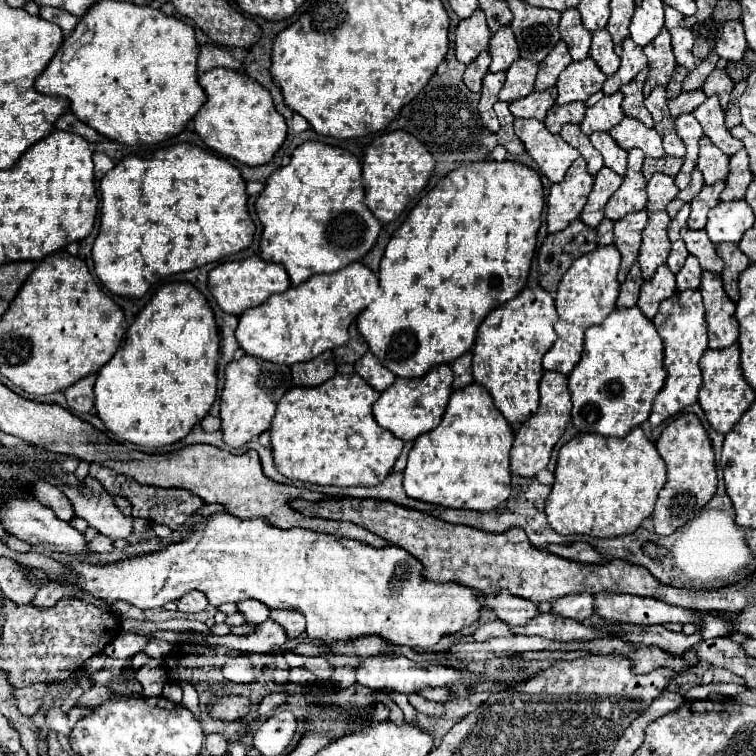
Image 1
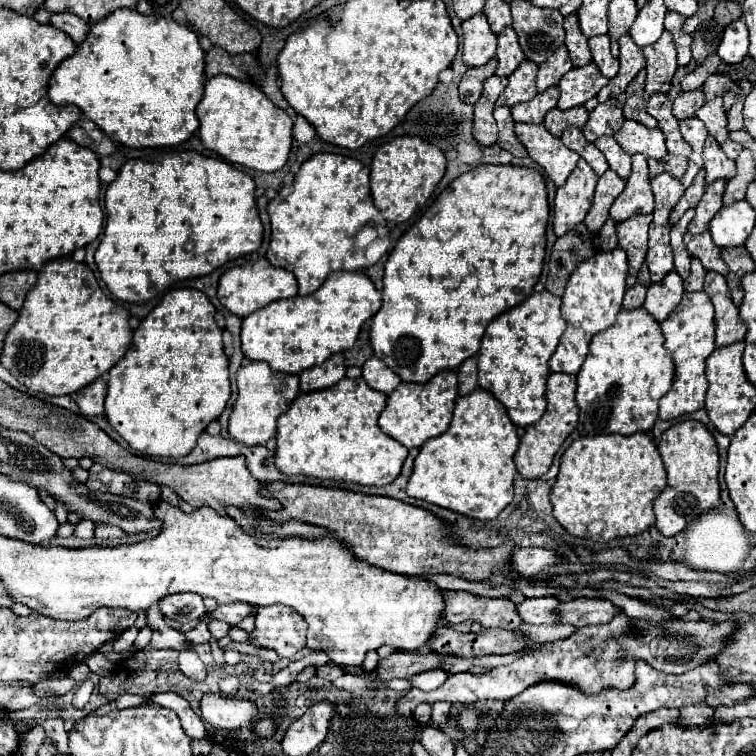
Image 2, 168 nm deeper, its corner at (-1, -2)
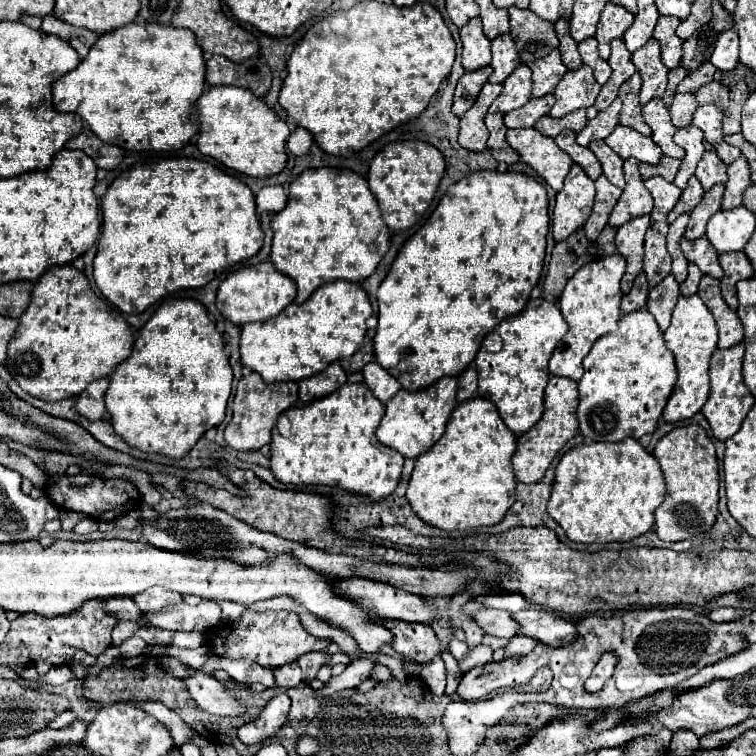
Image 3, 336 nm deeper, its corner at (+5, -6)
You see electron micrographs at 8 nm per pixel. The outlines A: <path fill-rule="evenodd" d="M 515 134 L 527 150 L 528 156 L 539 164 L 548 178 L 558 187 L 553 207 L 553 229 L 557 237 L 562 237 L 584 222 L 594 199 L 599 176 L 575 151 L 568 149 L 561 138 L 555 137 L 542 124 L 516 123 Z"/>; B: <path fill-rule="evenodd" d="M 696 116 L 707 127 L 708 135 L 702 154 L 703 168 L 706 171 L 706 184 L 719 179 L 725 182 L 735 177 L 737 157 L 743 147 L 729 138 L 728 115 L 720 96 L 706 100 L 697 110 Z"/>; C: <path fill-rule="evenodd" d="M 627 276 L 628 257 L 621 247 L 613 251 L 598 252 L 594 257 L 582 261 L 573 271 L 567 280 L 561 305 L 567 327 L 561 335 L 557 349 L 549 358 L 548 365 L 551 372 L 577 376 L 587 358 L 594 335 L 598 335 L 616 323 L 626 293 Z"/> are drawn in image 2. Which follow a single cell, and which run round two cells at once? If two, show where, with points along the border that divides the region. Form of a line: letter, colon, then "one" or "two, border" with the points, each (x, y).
A: two, border (580, 158), (566, 180), (558, 187)
B: two, border (710, 134), (720, 148), (734, 160)
C: one

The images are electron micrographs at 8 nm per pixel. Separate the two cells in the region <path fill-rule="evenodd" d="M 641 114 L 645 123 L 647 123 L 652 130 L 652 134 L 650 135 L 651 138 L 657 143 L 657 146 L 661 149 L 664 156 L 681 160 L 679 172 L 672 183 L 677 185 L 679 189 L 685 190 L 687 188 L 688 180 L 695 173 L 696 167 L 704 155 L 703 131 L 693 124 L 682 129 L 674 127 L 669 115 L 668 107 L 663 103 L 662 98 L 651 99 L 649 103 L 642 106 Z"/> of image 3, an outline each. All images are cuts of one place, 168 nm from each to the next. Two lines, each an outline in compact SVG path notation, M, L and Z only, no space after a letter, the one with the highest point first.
M662 98L651 99L642 106L641 114L652 130L651 138L657 143L664 156L684 159L686 151L674 143L676 127L673 126L668 107L663 103Z
M691 124L682 129L676 128L673 140L686 151L686 154L681 160L679 172L672 183L679 189L685 190L688 180L695 173L696 167L704 155L704 133Z

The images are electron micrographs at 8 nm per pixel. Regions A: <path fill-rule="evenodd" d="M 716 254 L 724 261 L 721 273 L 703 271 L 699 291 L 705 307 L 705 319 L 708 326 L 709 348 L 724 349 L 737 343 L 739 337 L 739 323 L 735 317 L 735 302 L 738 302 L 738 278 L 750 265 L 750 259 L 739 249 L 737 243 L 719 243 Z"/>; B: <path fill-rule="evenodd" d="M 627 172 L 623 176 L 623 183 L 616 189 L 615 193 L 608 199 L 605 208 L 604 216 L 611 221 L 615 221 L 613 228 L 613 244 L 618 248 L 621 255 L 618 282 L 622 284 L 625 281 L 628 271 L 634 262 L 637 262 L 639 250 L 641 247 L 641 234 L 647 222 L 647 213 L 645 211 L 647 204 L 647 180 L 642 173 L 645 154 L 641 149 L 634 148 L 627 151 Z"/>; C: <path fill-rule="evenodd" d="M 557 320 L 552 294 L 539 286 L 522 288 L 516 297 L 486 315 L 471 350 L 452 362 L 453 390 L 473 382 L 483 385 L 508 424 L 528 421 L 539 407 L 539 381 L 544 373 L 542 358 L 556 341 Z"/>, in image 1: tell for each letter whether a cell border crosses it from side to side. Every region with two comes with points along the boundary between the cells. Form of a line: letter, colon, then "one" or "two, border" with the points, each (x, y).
A: two, border (719, 273), (723, 291), (734, 302)
B: two, border (644, 210), (640, 209), (629, 212), (615, 222)
C: two, border (471, 350), (470, 368), (473, 381)

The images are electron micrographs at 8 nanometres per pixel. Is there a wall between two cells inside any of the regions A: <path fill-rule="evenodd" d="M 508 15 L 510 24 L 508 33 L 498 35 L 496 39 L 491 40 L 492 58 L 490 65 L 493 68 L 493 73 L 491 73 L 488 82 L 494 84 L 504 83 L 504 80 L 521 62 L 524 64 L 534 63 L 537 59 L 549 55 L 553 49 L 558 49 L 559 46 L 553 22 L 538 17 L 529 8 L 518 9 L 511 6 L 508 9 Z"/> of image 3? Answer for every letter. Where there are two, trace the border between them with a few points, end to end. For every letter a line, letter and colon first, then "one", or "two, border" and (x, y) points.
A: two, border (508, 31), (515, 46), (521, 61)

